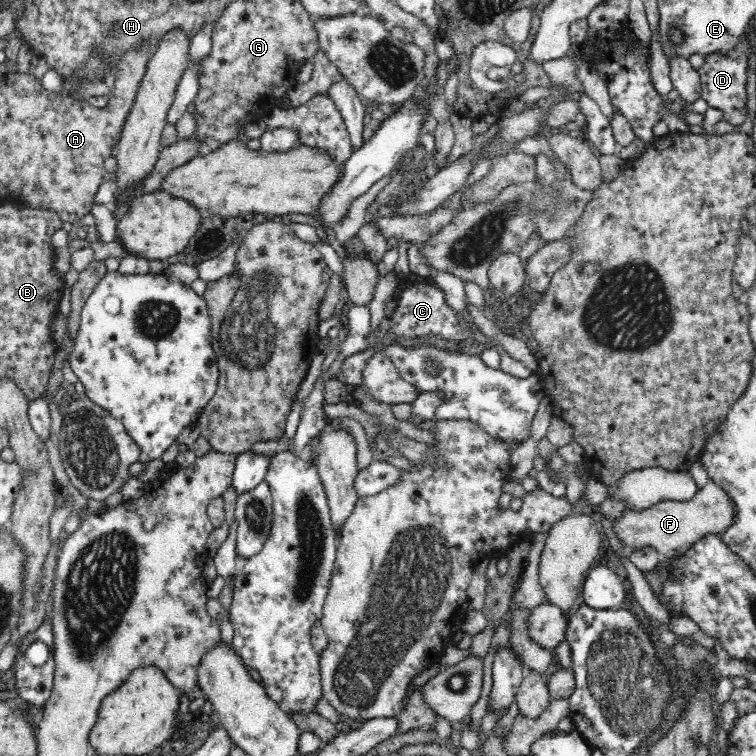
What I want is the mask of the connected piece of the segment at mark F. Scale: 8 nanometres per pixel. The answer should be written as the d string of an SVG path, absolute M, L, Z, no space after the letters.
M711 480L702 486L690 500L679 501L662 499L661 502L644 508L640 512L627 508L618 518L611 520L611 532L615 534L619 546L631 553L640 552L642 548L652 547L661 558L670 560L688 550L704 536L722 535L722 532L734 522L735 506L728 493Z

